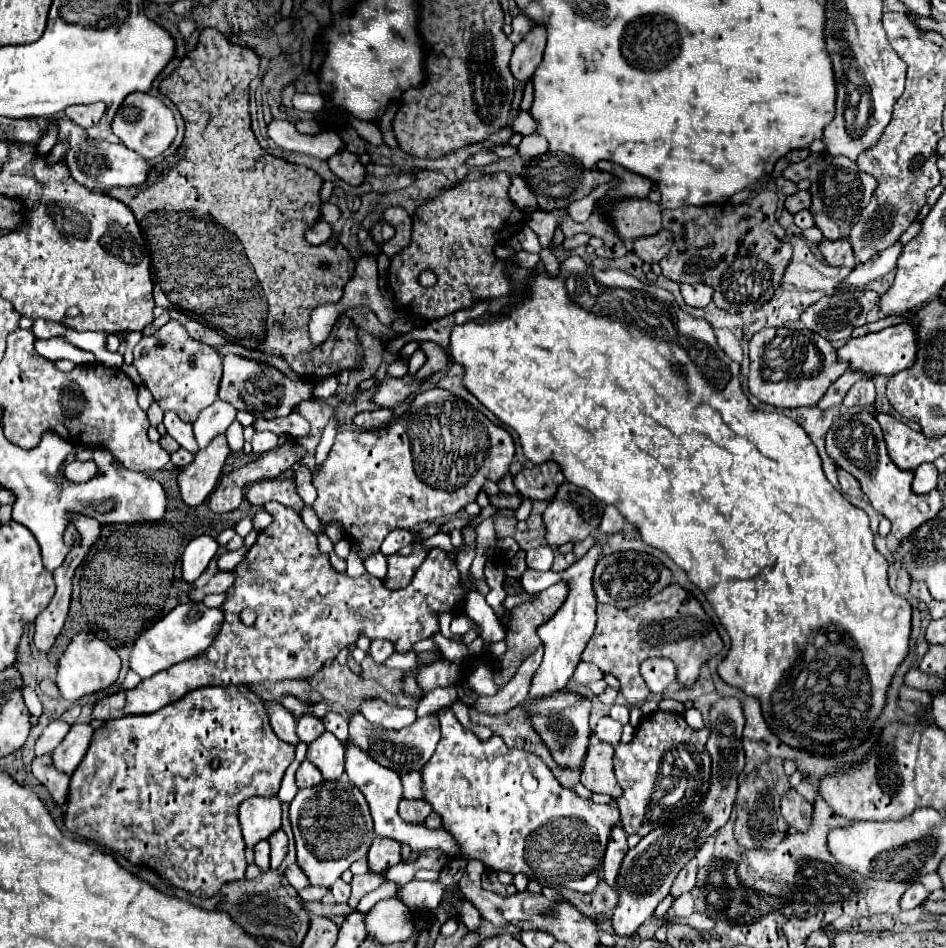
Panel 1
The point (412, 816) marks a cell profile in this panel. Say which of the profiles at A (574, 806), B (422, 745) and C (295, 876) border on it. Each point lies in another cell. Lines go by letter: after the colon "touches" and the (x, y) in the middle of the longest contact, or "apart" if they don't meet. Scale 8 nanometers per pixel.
A: touches (429, 804)
B: apart
C: apart

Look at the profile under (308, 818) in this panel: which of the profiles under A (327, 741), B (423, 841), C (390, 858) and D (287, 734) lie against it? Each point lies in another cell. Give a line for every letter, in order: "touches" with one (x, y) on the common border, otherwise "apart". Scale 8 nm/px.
A: touches (331, 780)
B: touches (367, 804)
C: touches (370, 846)
D: apart

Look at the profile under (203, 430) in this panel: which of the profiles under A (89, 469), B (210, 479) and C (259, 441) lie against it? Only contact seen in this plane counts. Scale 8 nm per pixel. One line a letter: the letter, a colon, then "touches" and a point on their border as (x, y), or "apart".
A: apart
B: touches (211, 441)
C: apart

